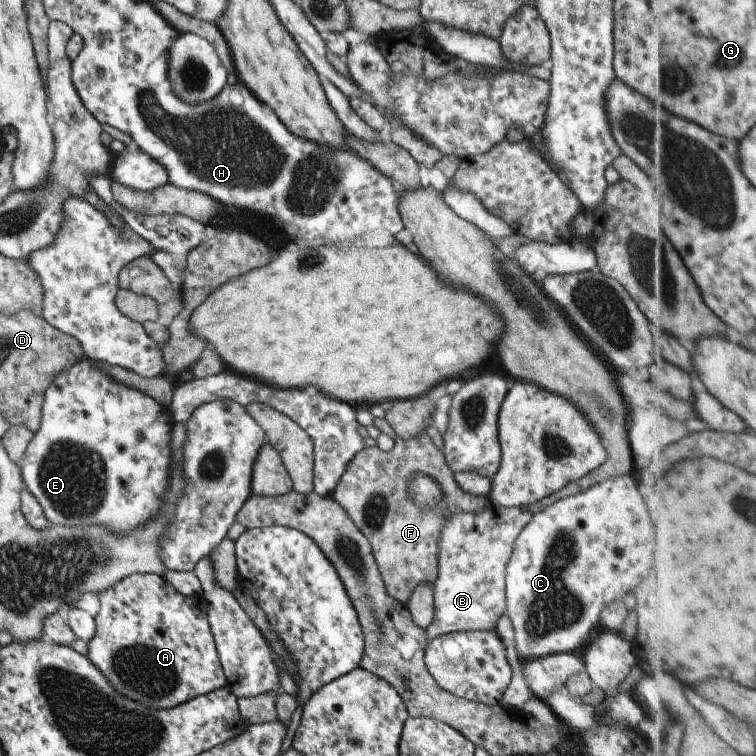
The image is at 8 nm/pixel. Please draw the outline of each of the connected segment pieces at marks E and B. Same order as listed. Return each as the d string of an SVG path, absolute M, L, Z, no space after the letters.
M89 358L62 370L45 389L39 428L19 460L24 487L35 497L51 525L102 526L112 535L128 535L160 516L169 494L170 436L175 424L161 403L112 379Z
M486 507L478 513L450 513L441 527L438 538L437 574L432 584L434 606L432 622L425 630L427 638L434 639L455 631L482 631L495 629L495 622L506 611L505 571L519 531L532 517L529 508Z

